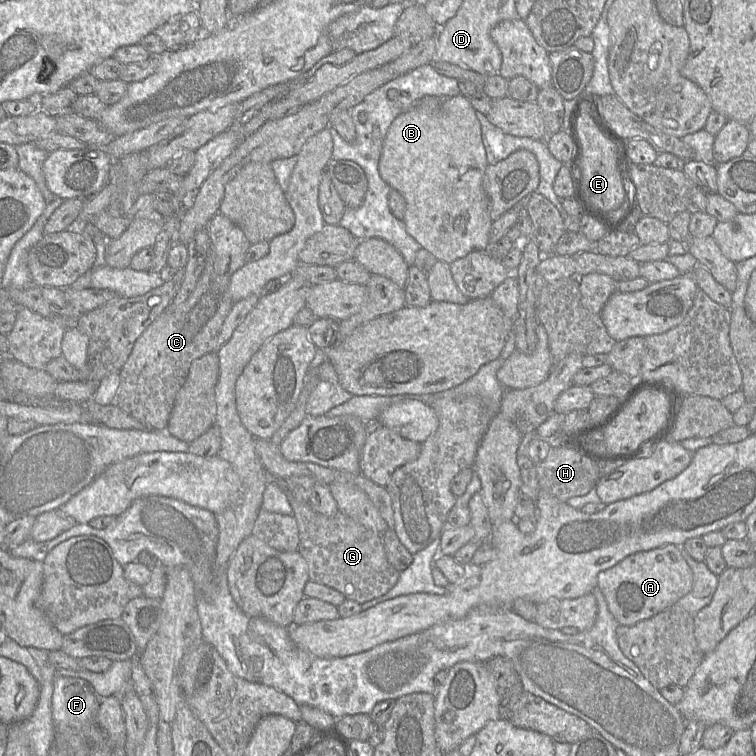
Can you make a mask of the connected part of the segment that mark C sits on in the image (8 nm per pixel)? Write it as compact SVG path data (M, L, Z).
M219 212L208 222L207 231L214 251L212 272L202 272L189 297L173 311L165 309L145 329L136 340L130 356L119 372L120 385L114 404L150 430L166 430L176 395L185 382L191 363L207 353L217 352L220 348L218 336L234 304L229 293L230 278L234 272L246 264L245 257L251 244L239 226Z

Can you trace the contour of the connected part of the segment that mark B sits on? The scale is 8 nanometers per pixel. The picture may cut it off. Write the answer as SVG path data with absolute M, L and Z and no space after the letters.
M426 95L414 106L399 114L391 123L382 145L378 163L381 178L406 201L403 218L407 233L433 255L448 264L473 251L487 249L492 219L489 201L483 188L483 177L488 165L481 134L469 99L456 96Z

